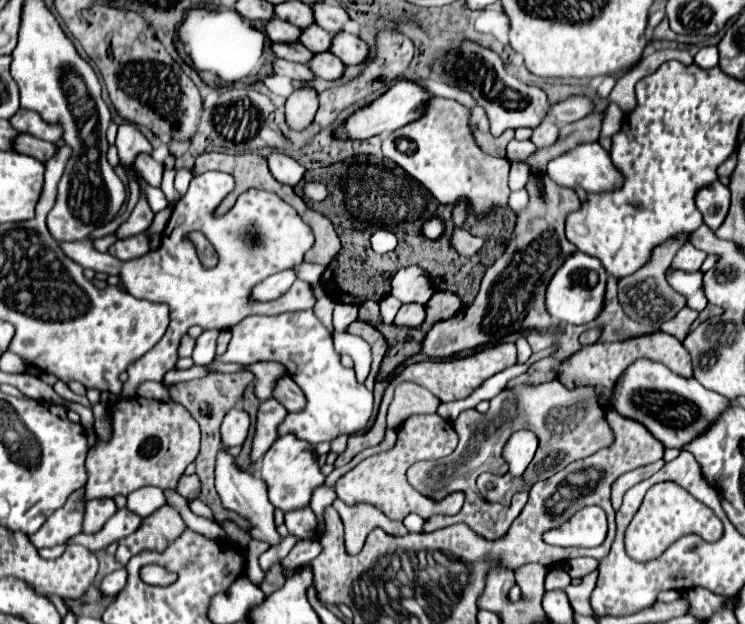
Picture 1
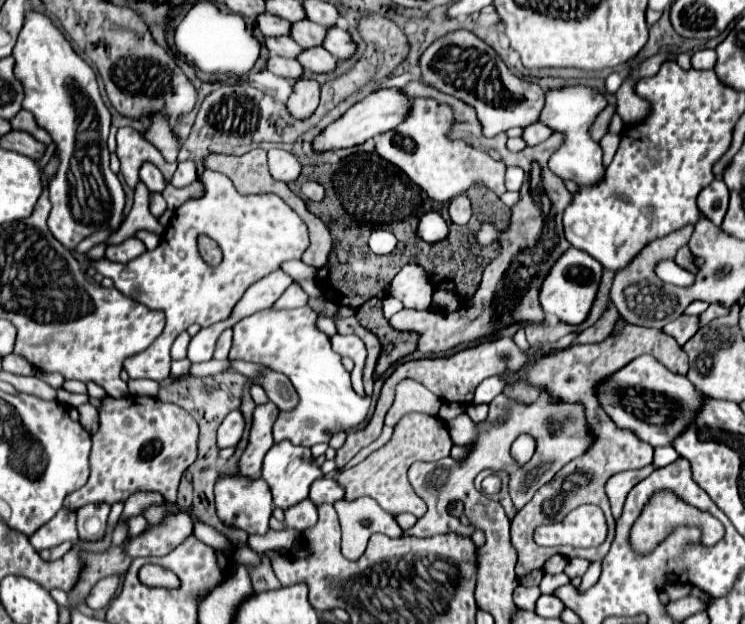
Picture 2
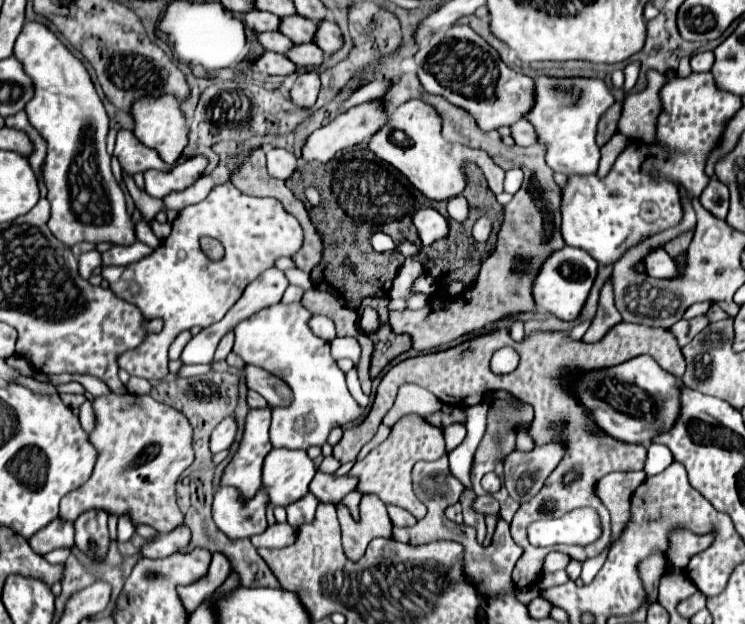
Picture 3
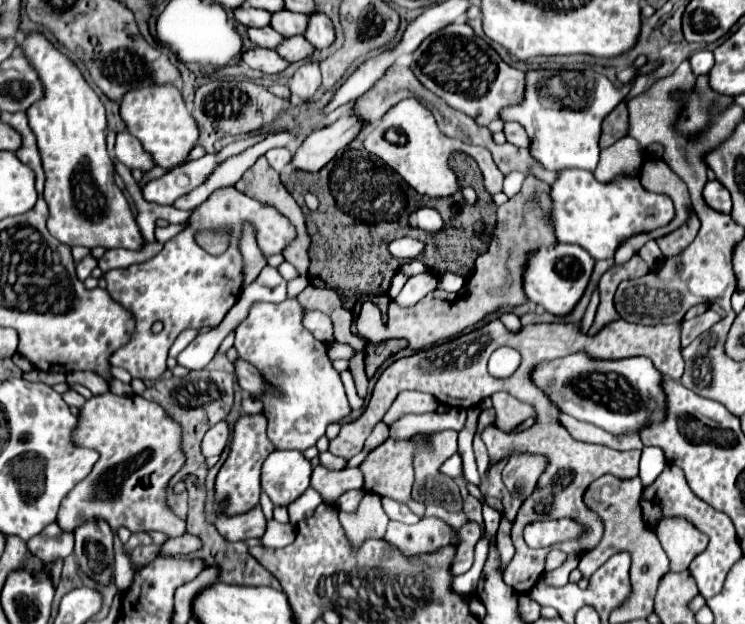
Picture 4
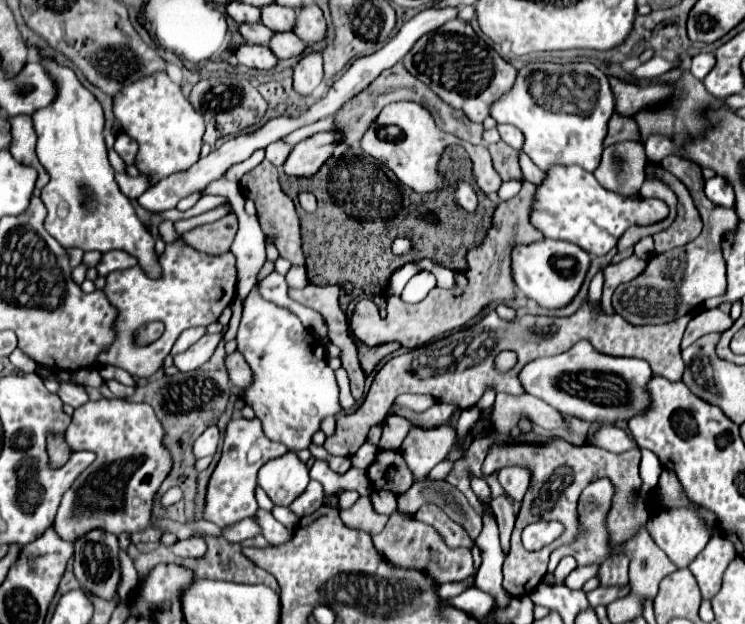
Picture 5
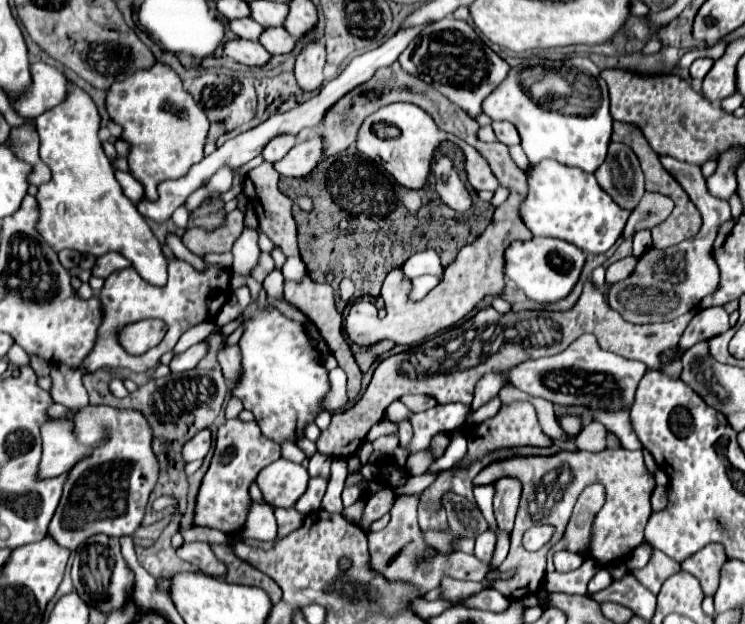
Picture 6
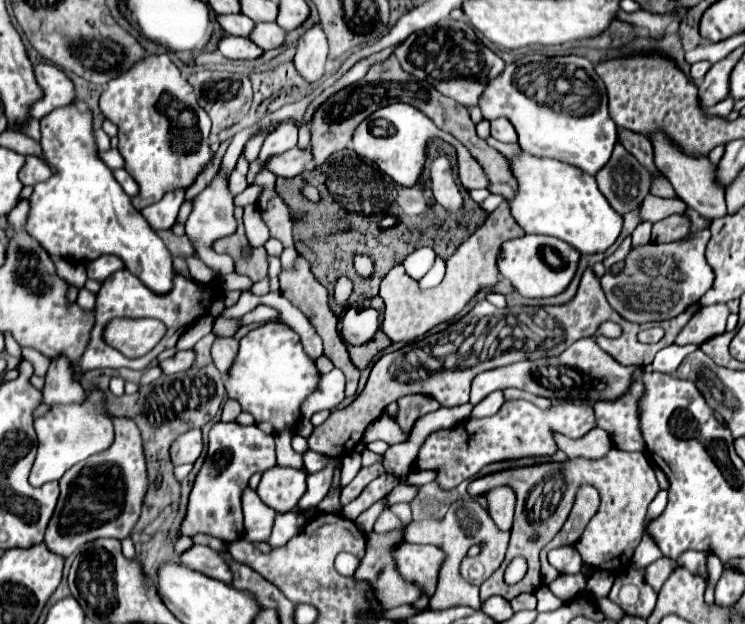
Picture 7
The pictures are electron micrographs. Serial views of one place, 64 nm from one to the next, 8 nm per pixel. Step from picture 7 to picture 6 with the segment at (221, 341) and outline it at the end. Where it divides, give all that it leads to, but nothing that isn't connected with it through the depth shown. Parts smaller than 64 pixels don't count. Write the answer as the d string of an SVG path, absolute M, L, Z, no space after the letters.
M226 346L220 354L218 354L218 362L222 366L224 378L226 382L236 382L240 380L240 372L242 372L242 364L240 364L240 348L238 346Z

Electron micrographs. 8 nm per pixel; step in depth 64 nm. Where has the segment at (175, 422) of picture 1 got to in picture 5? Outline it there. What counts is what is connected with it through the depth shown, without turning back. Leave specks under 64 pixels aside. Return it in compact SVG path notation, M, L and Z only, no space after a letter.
M122 398L88 400L74 410L72 424L66 430L66 442L72 450L92 450L96 460L76 478L72 488L62 496L54 530L60 538L74 542L88 530L102 528L112 534L142 532L146 528L158 528L162 532L176 534L178 538L190 538L198 532L220 536L216 524L200 520L200 530L188 530L186 524L170 518L154 520L152 508L160 484L172 470L172 454L164 448L164 426L156 420L152 406L144 402L128 402Z

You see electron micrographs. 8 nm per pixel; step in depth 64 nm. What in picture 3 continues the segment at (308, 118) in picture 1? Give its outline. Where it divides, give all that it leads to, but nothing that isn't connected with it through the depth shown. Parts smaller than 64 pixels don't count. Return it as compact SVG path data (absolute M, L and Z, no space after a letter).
M316 72L298 74L290 92L290 100L298 108L312 108L318 100L318 92L320 92L320 78Z

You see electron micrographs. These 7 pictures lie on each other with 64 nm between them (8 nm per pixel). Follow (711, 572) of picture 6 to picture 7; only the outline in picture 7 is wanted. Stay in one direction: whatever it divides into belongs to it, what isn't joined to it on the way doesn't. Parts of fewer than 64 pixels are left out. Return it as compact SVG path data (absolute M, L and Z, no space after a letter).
M684 552L679 556L677 563L708 582L708 566L706 566L708 556L712 556L712 552Z

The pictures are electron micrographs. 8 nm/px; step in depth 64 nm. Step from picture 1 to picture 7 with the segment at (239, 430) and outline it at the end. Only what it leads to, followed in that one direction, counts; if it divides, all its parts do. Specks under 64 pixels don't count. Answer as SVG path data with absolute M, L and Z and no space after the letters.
M190 430L182 436L176 438L176 442L172 444L170 452L172 452L172 462L178 464L186 464L186 462L196 462L200 458L204 450L204 436L202 430Z

